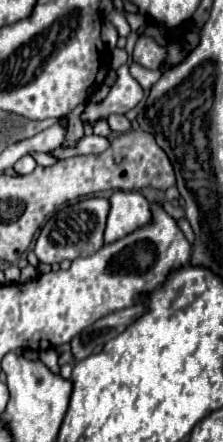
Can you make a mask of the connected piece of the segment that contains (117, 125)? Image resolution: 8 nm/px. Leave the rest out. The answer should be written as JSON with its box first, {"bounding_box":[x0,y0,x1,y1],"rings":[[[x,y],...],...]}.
{"bounding_box":[108,115,132,133],"rings":[[[112,115],[112,117],[108,117],[108,125],[112,127],[114,133],[126,133],[126,131],[132,131],[132,123],[130,123],[124,115]]]}

